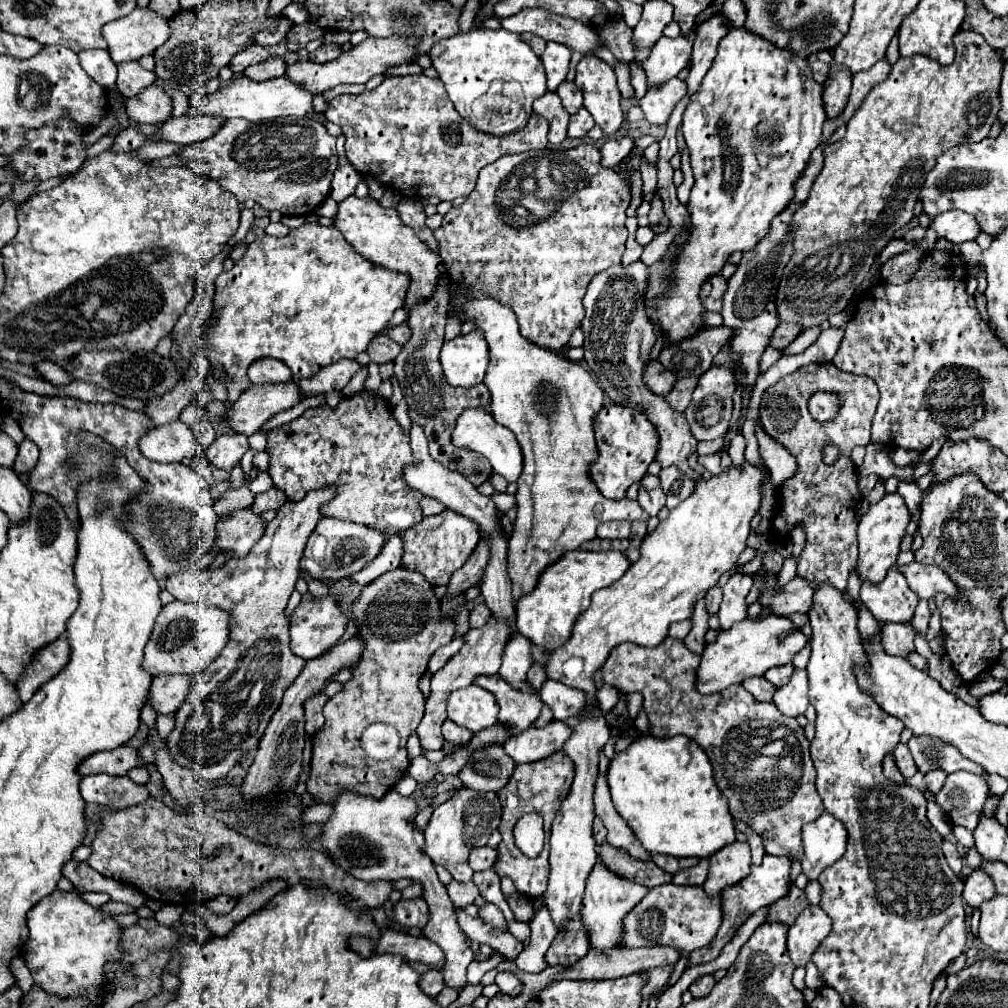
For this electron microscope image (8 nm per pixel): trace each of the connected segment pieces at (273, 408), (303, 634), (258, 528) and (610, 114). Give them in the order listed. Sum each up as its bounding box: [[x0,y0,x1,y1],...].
[[224,379,304,435],[290,593,346,661],[214,507,266,559],[576,55,624,135]]

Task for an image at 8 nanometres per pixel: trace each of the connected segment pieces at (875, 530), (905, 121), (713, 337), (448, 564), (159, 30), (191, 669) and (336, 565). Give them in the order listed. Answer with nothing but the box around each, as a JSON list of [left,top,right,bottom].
[[858,493,910,583],[776,29,1004,329],[658,325,732,379],[402,509,480,585],[102,7,170,63],[144,601,230,675],[300,517,386,579]]

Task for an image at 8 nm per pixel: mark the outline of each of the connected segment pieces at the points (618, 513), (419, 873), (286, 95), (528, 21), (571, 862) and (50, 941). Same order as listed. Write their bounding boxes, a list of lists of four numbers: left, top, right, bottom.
[[450,289,648,599],[322,789,474,987],[190,75,316,121],[500,9,602,53],[546,713,610,931],[22,891,120,997]]

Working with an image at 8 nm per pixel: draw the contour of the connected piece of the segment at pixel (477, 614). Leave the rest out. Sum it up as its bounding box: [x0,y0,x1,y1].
[470,603,490,627]

